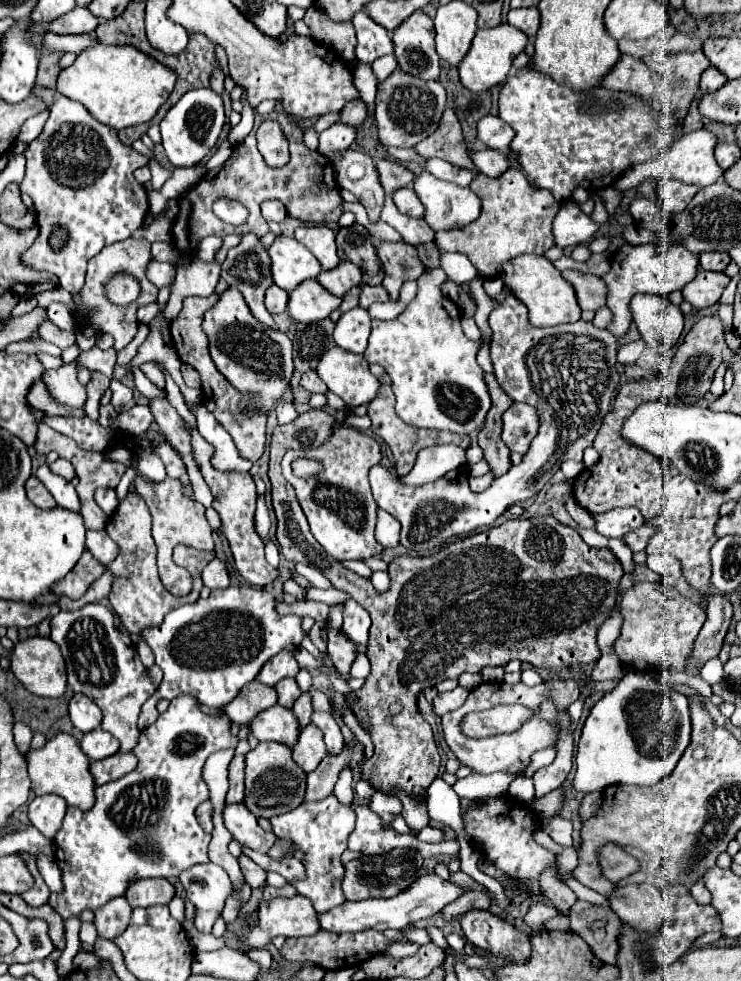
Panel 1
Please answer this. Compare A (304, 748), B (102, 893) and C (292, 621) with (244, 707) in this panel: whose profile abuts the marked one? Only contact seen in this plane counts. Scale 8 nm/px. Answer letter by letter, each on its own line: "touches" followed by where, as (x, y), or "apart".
A: apart
B: touches (227, 717)
C: touches (237, 693)

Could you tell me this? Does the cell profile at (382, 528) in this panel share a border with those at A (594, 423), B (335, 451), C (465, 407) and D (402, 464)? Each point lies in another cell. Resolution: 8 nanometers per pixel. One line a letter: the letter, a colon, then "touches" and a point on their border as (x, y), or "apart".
A: touches (396, 519)
B: touches (374, 530)
C: apart
D: apart

